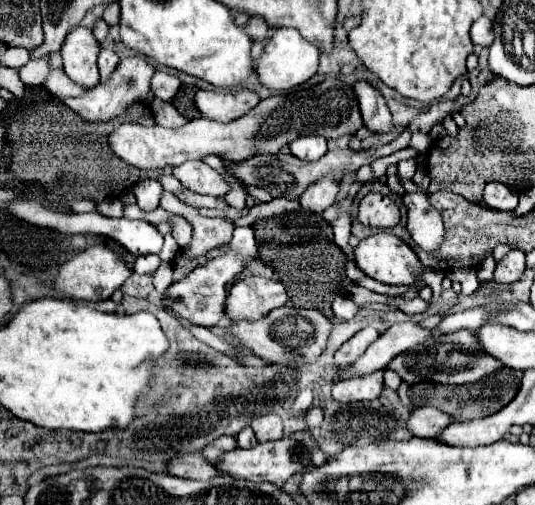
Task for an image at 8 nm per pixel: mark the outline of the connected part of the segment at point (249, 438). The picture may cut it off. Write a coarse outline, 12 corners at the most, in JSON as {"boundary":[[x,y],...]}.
{"boundary":[[246,427],[238,433],[238,447],[250,449],[254,447],[256,435],[252,427]]}

